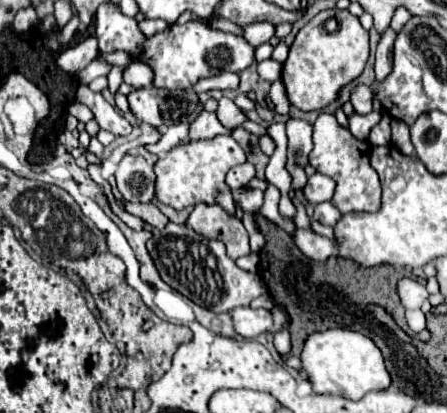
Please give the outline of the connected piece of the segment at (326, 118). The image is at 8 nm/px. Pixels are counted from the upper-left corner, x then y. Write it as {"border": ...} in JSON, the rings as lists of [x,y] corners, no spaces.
{"border":[[[321,113],[317,121],[313,123],[313,153],[311,153],[311,163],[313,167],[329,175],[331,179],[337,181],[337,189],[333,195],[333,205],[341,213],[351,213],[351,211],[367,211],[375,213],[381,207],[381,183],[377,171],[369,165],[369,155],[371,155],[371,143],[355,139],[349,129],[341,127],[335,115],[331,113]]]}

